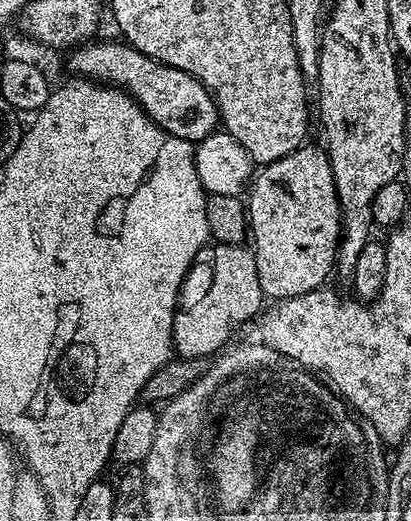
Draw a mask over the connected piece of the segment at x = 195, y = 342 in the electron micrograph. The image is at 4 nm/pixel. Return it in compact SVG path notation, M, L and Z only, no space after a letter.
M219 244L214 248L219 258L211 262L211 283L208 284L207 291L192 306L187 306L184 310L182 307L173 320L171 344L174 353L181 358L207 358L215 353L218 355L234 339L231 337L234 336L235 329L251 317L254 319L265 306L254 249L247 244Z

